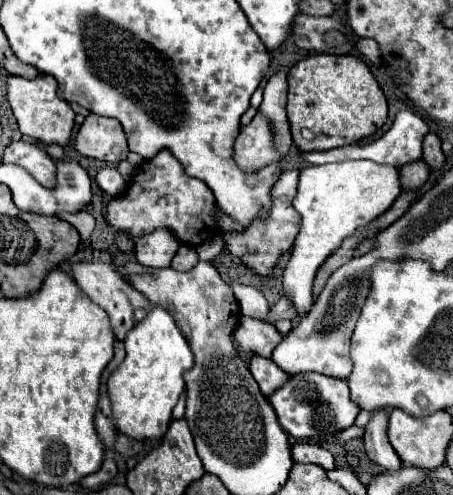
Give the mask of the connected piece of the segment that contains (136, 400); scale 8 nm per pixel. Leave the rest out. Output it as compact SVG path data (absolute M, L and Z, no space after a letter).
M154 304L124 340L126 358L108 378L116 430L132 438L162 438L172 422L172 408L184 392L184 372L194 366L194 354L180 334L172 314Z

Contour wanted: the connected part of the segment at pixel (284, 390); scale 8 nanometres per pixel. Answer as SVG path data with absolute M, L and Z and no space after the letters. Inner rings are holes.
M314 372L292 376L280 390L276 390L270 396L270 404L278 414L280 426L294 438L304 438L304 440L334 436L350 428L356 422L356 416L360 414L360 408L350 400L348 384L344 380Z

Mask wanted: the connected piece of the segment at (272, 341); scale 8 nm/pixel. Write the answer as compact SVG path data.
M242 316L240 326L234 330L234 340L246 354L258 354L270 358L272 350L282 340L282 334L278 334L278 330L272 324Z

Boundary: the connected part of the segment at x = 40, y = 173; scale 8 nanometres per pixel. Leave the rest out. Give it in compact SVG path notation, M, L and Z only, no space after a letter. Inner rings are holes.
M10 142L4 150L4 164L18 164L28 170L42 186L52 188L56 176L56 162L46 154L46 150L32 142Z

